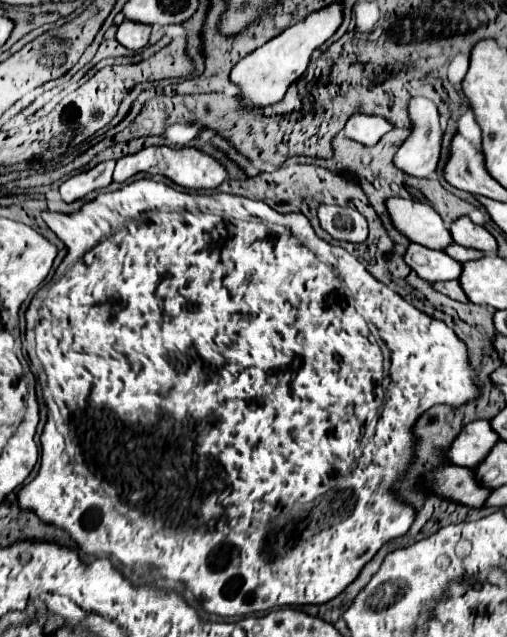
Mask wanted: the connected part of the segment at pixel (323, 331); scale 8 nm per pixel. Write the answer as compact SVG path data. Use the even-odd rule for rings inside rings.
M143 178L141 182L125 184L117 192L99 194L73 214L43 210L41 218L69 252L63 258L61 268L57 268L53 284L49 282L42 286L25 312L26 356L42 387L48 420L40 438L43 462L35 480L19 490L19 508L27 508L35 512L39 520L65 530L87 556L119 560L131 570L155 570L163 582L183 584L195 600L201 600L207 614L225 618L251 616L291 604L329 602L357 578L361 568L385 542L409 532L415 522L415 510L395 496L393 486L413 464L417 446L413 432L415 420L423 416L423 406L427 406L427 402L429 408L435 404L459 408L481 396L481 378L469 362L467 346L447 324L425 318L425 312L421 314L397 292L375 280L357 257L319 238L303 214L281 214L259 200L220 192L177 192L165 182ZM372 329L379 330L391 350L390 366L384 368L384 377L383 352L371 334ZM321 496L323 500L329 498L333 506L329 508L329 522L321 516L323 510L307 512ZM305 514L311 516L311 524L305 524L305 528L289 528L303 522Z

